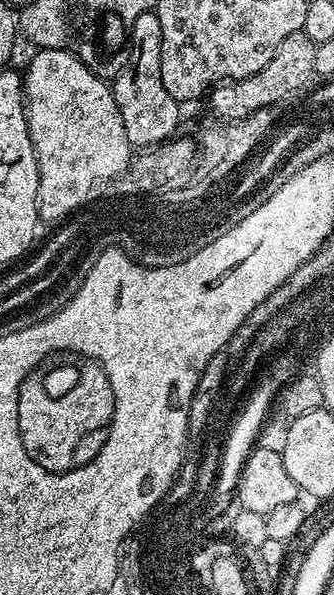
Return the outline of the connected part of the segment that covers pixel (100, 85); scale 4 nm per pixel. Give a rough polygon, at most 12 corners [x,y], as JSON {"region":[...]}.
{"region":[[72,50],[23,70],[37,212],[125,166],[113,87]]}

